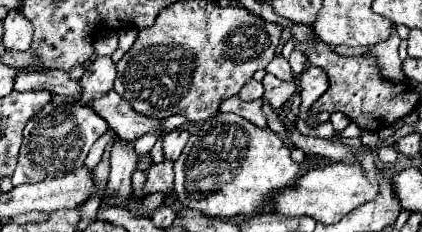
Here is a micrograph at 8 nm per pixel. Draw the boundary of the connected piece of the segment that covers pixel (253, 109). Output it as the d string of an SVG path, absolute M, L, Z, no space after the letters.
M240 96L226 98L226 102L220 102L220 112L234 112L250 122L254 122L260 128L266 128L266 116L262 112L262 98L258 100L242 100Z

